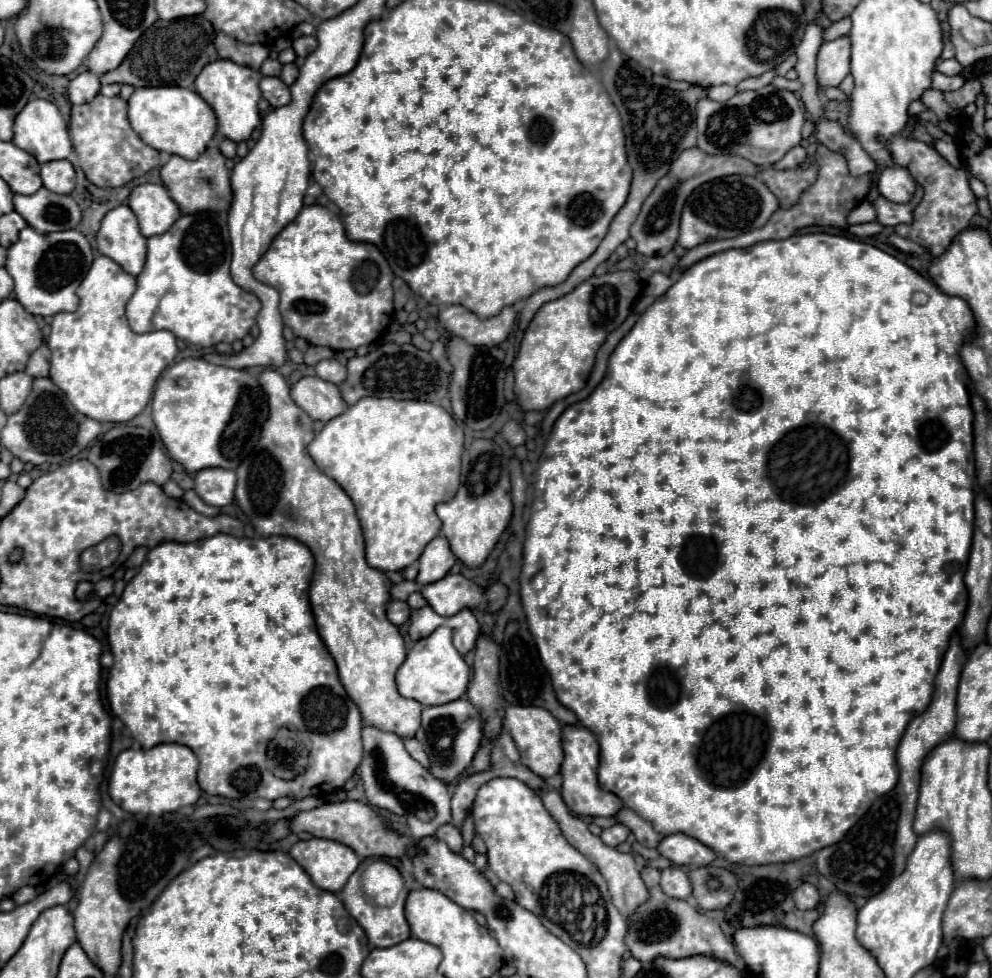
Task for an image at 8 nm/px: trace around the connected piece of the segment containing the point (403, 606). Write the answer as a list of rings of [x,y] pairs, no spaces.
[[[390,600],[388,608],[386,608],[386,616],[388,616],[388,620],[390,620],[392,624],[400,626],[400,624],[404,624],[404,622],[408,620],[410,608],[408,608],[408,604],[402,602],[402,600]]]

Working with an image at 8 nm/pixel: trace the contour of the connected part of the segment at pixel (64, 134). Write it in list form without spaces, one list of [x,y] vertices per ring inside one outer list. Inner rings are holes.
[[[40,98],[30,100],[24,106],[24,110],[16,116],[12,142],[18,148],[24,148],[28,154],[36,156],[36,160],[40,160],[40,164],[68,158],[70,152],[72,152],[72,142],[70,142],[70,136],[68,136],[68,126],[66,126],[60,110],[52,102],[40,100]]]

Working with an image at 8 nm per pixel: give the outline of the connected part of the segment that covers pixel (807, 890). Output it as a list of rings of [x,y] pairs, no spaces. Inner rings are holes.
[[[804,882],[794,890],[794,902],[796,902],[796,908],[800,908],[800,910],[814,910],[820,902],[820,894],[818,894],[816,886]]]

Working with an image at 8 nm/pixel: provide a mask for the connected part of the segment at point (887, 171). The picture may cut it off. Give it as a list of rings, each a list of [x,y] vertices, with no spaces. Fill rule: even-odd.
[[[898,166],[884,168],[882,174],[878,176],[880,194],[894,204],[910,202],[914,196],[914,188],[916,188],[916,182],[906,168],[898,168]]]

